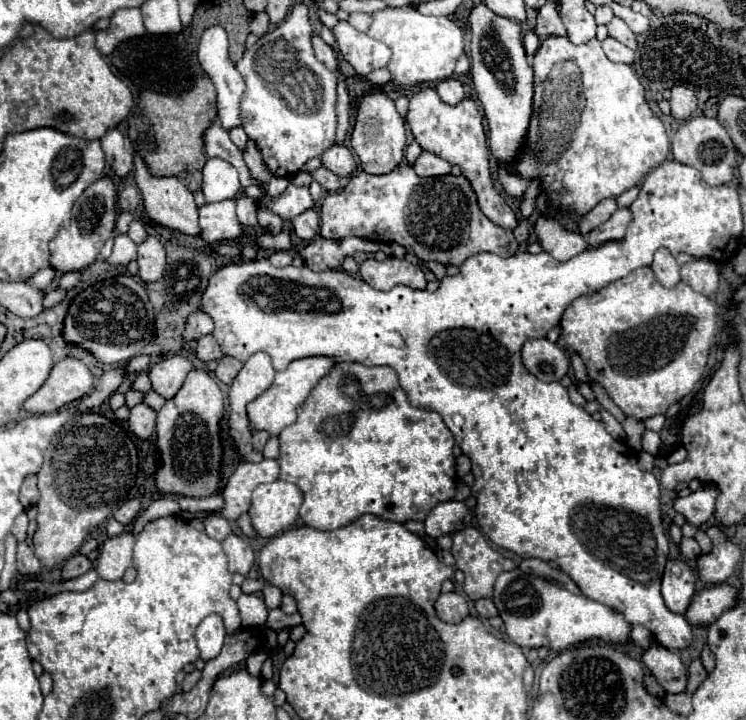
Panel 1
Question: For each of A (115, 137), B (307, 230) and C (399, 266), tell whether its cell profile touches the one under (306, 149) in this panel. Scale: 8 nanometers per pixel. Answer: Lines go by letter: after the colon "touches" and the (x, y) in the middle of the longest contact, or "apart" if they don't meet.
A: apart
B: apart
C: apart

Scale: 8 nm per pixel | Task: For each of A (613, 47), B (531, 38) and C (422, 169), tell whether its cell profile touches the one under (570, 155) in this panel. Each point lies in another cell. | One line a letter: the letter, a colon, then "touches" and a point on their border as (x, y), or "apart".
A: touches (609, 58)
B: touches (536, 50)
C: apart

